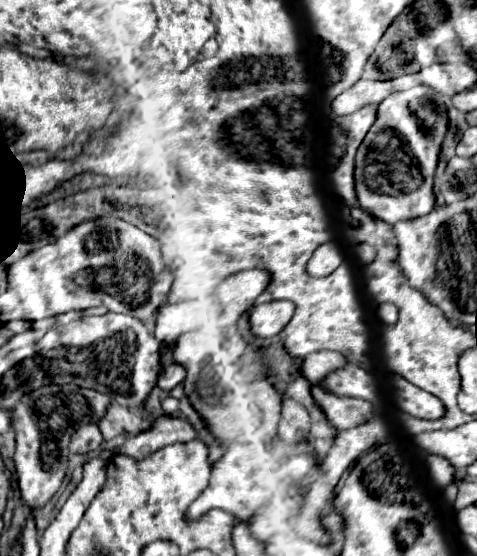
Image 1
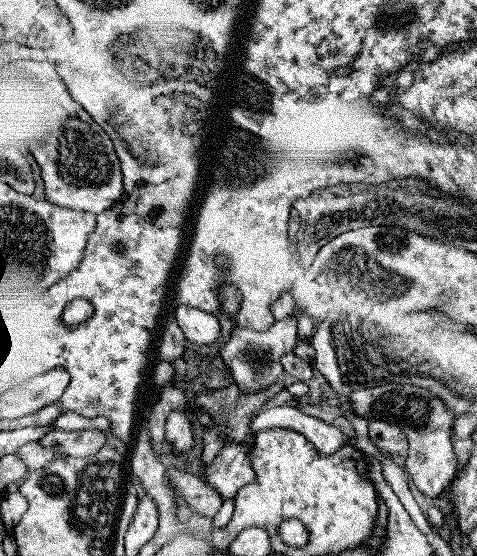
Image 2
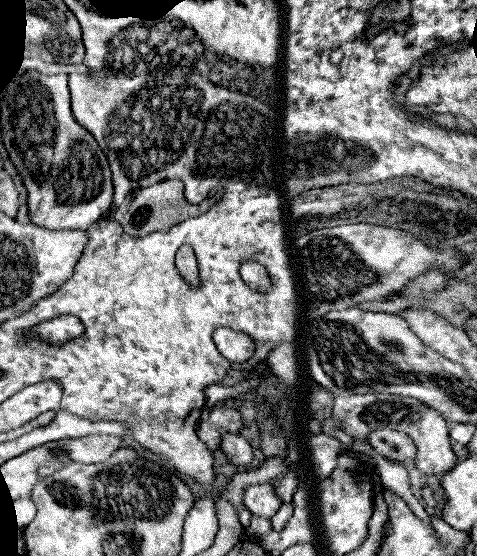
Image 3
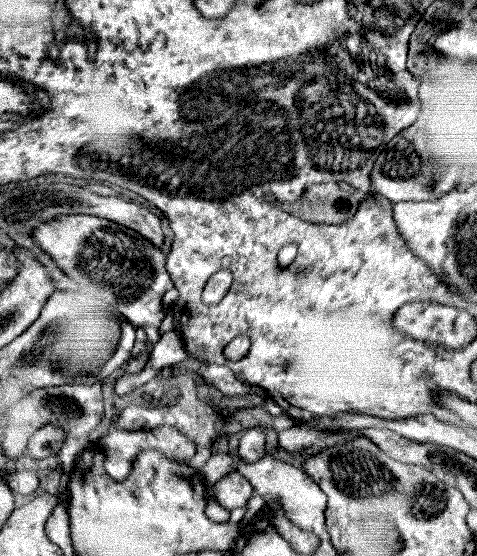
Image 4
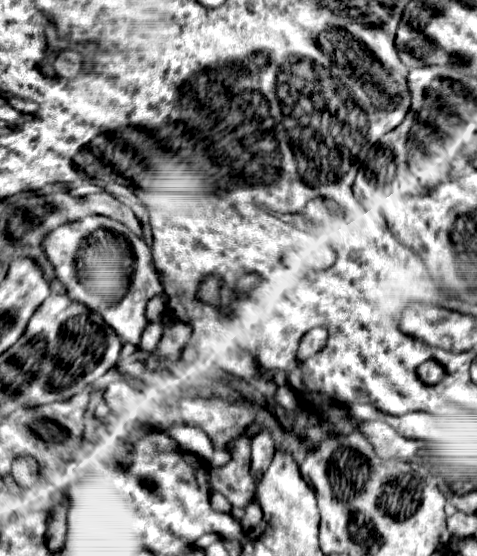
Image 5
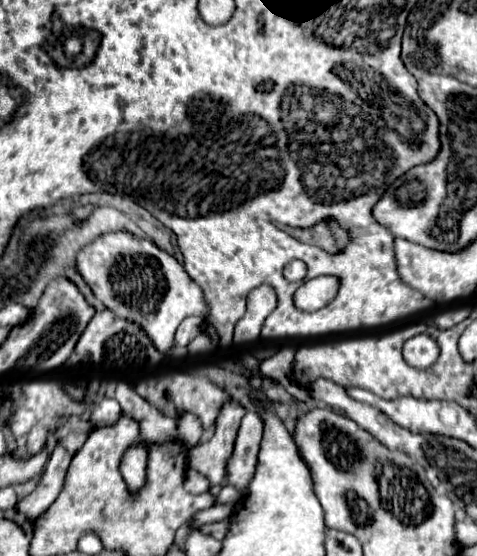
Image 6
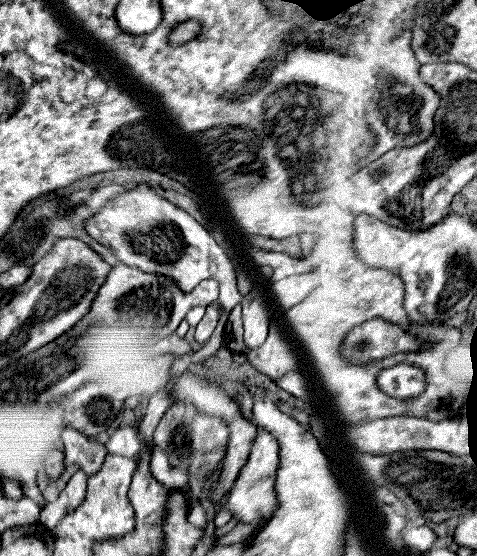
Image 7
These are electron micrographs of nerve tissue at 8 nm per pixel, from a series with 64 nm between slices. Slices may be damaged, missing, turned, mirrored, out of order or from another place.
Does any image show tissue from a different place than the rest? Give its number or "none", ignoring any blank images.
none

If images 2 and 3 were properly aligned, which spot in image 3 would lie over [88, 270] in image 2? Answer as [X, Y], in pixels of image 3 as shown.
[71, 284]

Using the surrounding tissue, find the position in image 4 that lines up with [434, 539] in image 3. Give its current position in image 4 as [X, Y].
[14, 541]

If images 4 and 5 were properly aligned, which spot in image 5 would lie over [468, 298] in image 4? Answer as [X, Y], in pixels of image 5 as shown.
[471, 296]

